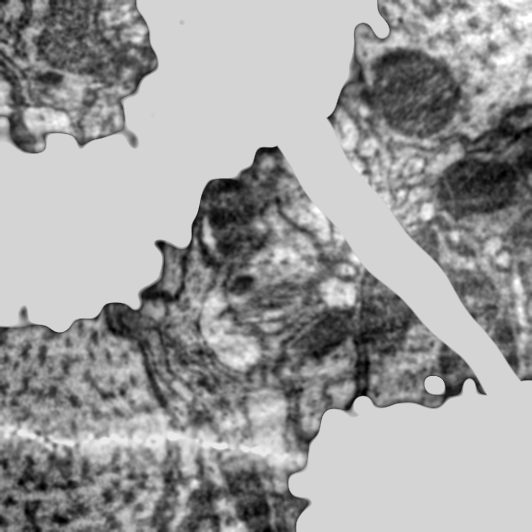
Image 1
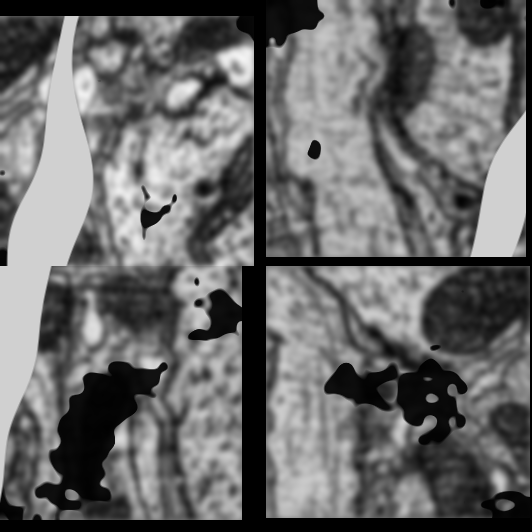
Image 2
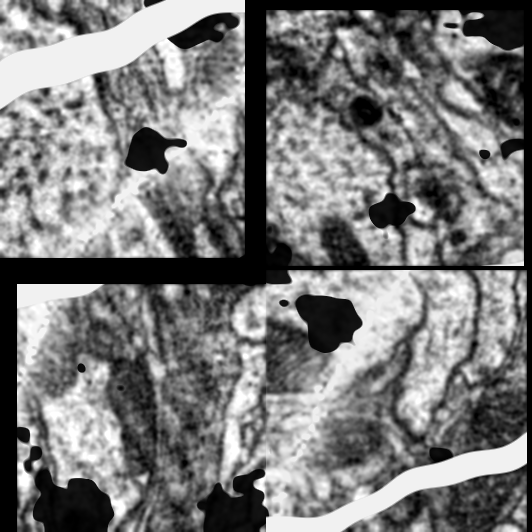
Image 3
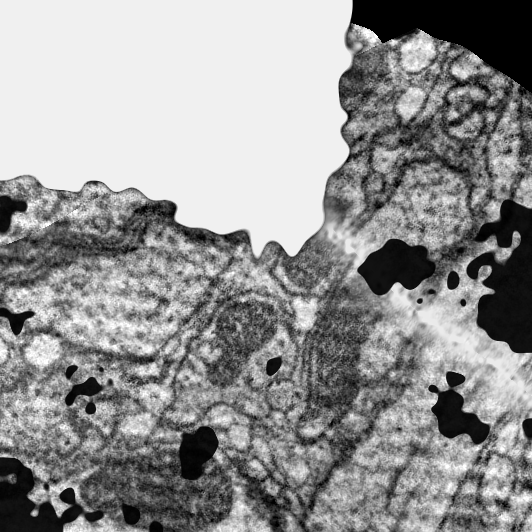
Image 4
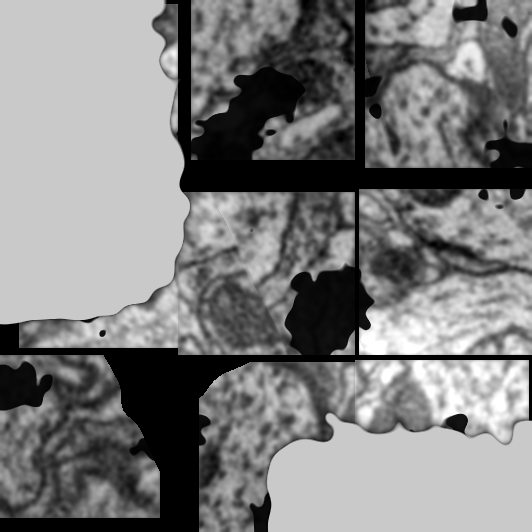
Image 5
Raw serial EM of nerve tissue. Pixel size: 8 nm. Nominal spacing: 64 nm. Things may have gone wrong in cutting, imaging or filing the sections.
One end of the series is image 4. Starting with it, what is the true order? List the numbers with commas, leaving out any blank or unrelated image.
4, 2, 5, 3, 1

